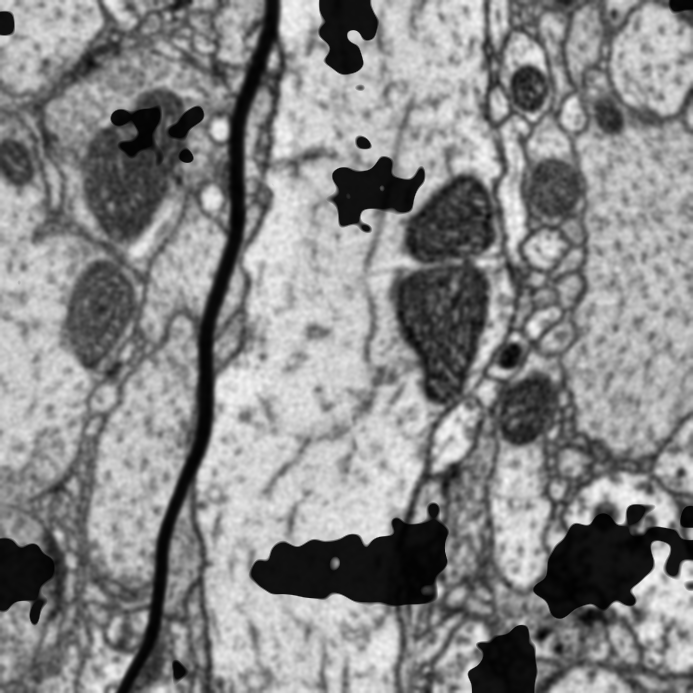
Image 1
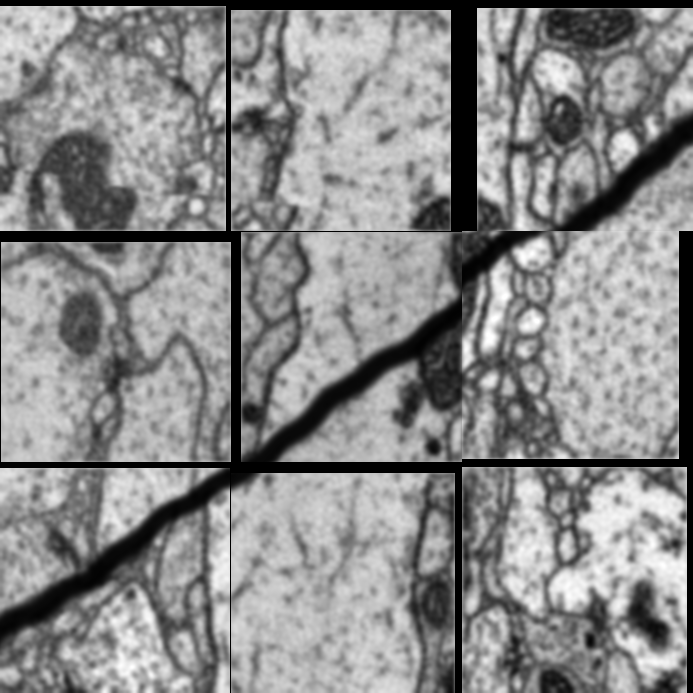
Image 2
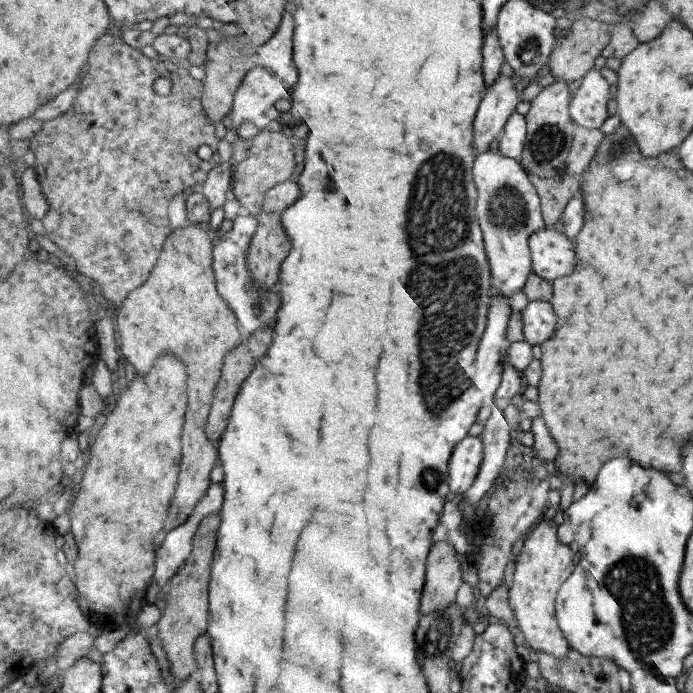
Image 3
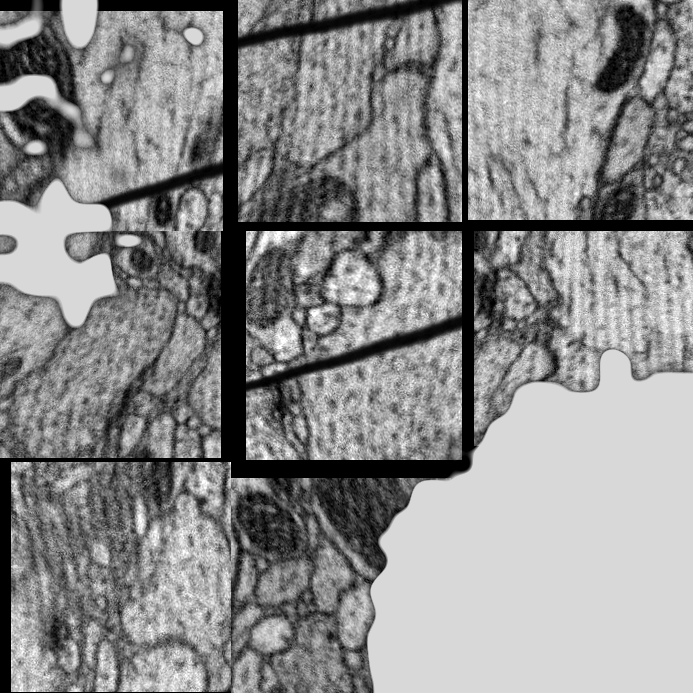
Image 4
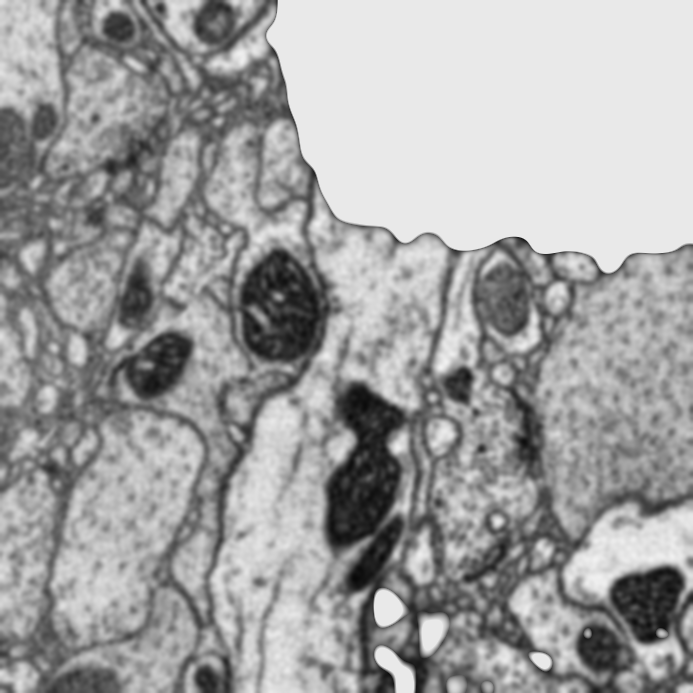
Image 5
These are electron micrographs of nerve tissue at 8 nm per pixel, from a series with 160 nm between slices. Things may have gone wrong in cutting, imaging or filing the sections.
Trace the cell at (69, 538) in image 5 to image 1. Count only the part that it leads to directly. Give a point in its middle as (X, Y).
(142, 492)

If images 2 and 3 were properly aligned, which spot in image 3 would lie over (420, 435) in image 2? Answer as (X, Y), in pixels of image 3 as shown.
(423, 470)

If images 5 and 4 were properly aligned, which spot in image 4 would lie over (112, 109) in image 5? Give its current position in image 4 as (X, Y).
(111, 336)

